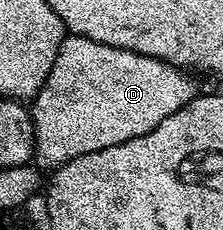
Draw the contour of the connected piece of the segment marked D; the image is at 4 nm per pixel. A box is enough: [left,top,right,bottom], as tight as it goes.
[31,35,198,170]

